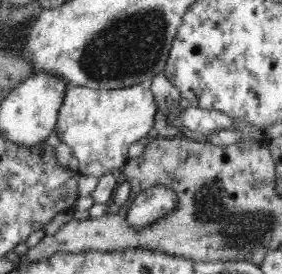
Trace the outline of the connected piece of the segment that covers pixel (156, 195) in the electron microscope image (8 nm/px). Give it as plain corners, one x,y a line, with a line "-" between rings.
157,185
139,193
129,204
126,211
126,223
136,233
163,221
169,213
179,209
178,194
165,185

